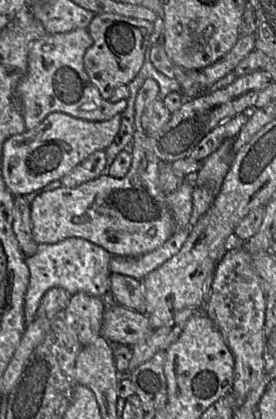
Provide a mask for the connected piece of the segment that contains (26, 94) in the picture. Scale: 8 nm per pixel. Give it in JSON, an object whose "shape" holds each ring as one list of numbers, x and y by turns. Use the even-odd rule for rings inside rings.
{"shape":[[79,28,66,33,46,34,31,44,27,72,16,89,27,130,36,127,53,112,100,122,107,121,125,110,127,100,110,102,103,99,85,71,83,57,92,43,93,39,87,29]]}

